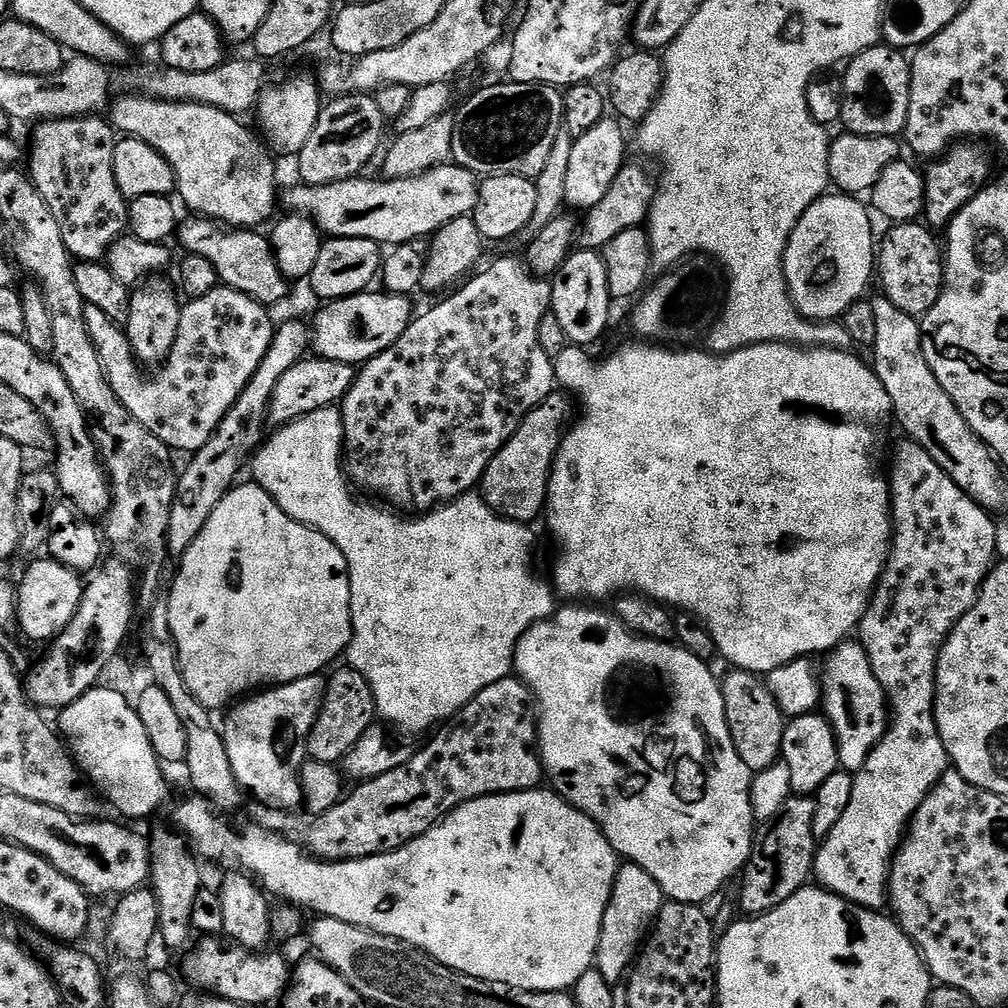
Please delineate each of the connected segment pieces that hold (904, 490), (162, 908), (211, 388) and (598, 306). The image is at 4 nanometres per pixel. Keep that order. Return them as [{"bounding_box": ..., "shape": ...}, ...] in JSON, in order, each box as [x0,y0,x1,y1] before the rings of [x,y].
[{"bounding_box":[814,438,997,910],"shape":[[[904,438],[901,441],[896,453],[890,456],[892,547],[858,629],[858,642],[866,650],[874,678],[878,678],[884,697],[888,699],[890,723],[864,765],[855,773],[850,803],[834,830],[819,841],[814,865],[814,880],[819,887],[873,910],[883,909],[888,904],[888,871],[912,816],[926,794],[949,771],[948,751],[936,729],[936,663],[944,639],[974,606],[984,579],[997,559],[997,521],[993,513],[970,499],[917,440]]]},{"bounding_box":[150,828,202,949],"shape":[[[164,828],[158,829],[153,836],[150,836],[152,850],[150,887],[156,893],[158,902],[159,939],[161,941],[164,939],[172,948],[185,947],[184,949],[187,949],[193,943],[192,936],[194,937],[192,927],[194,898],[198,898],[202,887],[202,881],[200,881],[201,861],[194,855],[191,847],[179,835],[176,836],[171,836]]]},{"bounding_box":[84,286,274,454],"shape":[[[223,286],[210,290],[210,294],[202,298],[187,301],[180,310],[178,338],[174,338],[170,354],[153,371],[156,372],[153,376],[147,376],[144,373],[147,371],[132,353],[127,331],[106,314],[102,314],[98,306],[84,306],[86,328],[90,330],[90,338],[98,350],[98,358],[102,358],[106,378],[110,386],[114,386],[114,394],[118,394],[118,402],[122,402],[122,406],[126,406],[126,410],[130,410],[130,414],[134,414],[134,418],[138,418],[138,422],[142,422],[142,426],[150,430],[150,434],[162,438],[162,442],[166,442],[166,446],[176,454],[194,453],[206,446],[206,442],[210,442],[214,430],[218,430],[230,406],[238,402],[238,394],[246,390],[246,382],[254,378],[254,370],[262,366],[262,358],[266,358],[266,350],[270,350],[274,331],[272,316],[268,312],[271,311],[254,298]]]},{"bounding_box":[550,250,614,346],"shape":[[[576,250],[566,257],[562,266],[551,277],[552,307],[550,311],[558,318],[562,330],[566,330],[569,345],[589,346],[604,336],[608,319],[612,316],[614,298],[610,294],[608,275],[603,255],[596,250]]]}]

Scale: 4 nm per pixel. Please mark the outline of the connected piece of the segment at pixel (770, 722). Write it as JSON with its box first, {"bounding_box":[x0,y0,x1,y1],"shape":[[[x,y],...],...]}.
{"bounding_box":[720,670,786,774],"shape":[[[739,670],[729,673],[728,677],[723,677],[720,686],[726,702],[726,722],[730,726],[738,758],[742,758],[742,762],[746,762],[746,766],[755,774],[774,766],[781,759],[780,747],[786,717],[774,702],[767,683],[757,673]]]}

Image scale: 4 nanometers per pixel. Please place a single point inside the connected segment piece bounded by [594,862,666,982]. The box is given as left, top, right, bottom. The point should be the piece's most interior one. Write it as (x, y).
(634, 907)

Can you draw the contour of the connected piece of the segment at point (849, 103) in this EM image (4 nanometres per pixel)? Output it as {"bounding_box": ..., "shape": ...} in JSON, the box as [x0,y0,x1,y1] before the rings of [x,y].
{"bounding_box":[840,46,912,137],"shape":[[[877,46],[859,52],[847,61],[848,68],[842,75],[844,101],[840,120],[853,136],[899,137],[906,126],[906,114],[910,114],[910,86],[912,66],[909,57],[901,49]]]}

